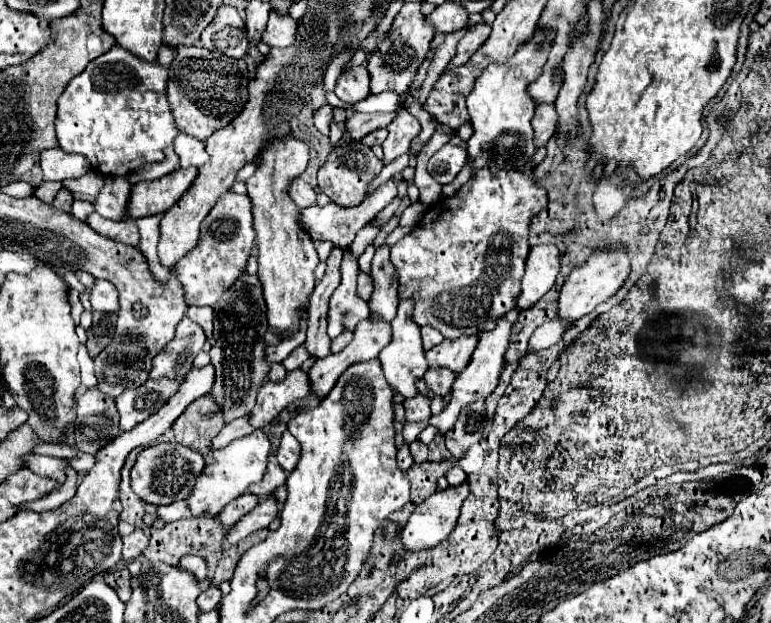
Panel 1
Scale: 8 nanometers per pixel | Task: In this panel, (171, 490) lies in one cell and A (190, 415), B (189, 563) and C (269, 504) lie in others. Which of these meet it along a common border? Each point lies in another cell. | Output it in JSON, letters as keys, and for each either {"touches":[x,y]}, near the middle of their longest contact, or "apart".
{"A":{"touches":[189,447]},"B":"apart","C":"apart"}

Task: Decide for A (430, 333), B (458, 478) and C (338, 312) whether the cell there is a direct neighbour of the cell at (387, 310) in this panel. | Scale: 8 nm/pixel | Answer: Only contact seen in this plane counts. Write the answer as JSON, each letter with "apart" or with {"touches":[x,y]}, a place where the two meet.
{"A":"apart","B":"apart","C":{"touches":[369,309]}}

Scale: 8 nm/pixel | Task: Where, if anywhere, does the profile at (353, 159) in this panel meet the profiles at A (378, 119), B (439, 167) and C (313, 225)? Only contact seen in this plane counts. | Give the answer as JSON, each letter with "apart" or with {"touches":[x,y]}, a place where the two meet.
{"A":{"touches":[351,138]},"B":"apart","C":{"touches":[351,206]}}

